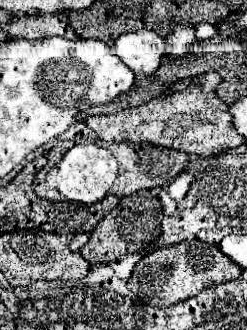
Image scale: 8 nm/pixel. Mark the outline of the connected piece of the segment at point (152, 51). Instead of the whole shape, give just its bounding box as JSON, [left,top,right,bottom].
[115,31,165,75]

